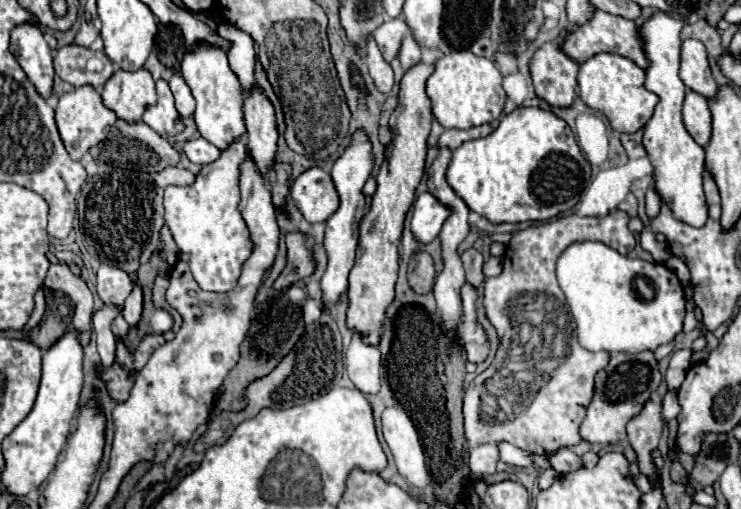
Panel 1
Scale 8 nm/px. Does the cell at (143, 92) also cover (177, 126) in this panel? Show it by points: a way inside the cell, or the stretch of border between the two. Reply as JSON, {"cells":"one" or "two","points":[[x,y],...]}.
{"cells":"two","points":[[143,121],[143,115],[146,111],[146,108],[149,108],[150,106],[155,106],[157,104],[155,81]]}

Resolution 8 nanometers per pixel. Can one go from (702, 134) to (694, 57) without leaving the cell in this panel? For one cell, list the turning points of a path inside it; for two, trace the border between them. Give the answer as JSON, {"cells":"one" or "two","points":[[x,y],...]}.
{"cells":"two","points":[[687,89],[693,90],[694,92],[701,94],[702,96],[704,96],[704,98],[707,98],[709,101]]}

